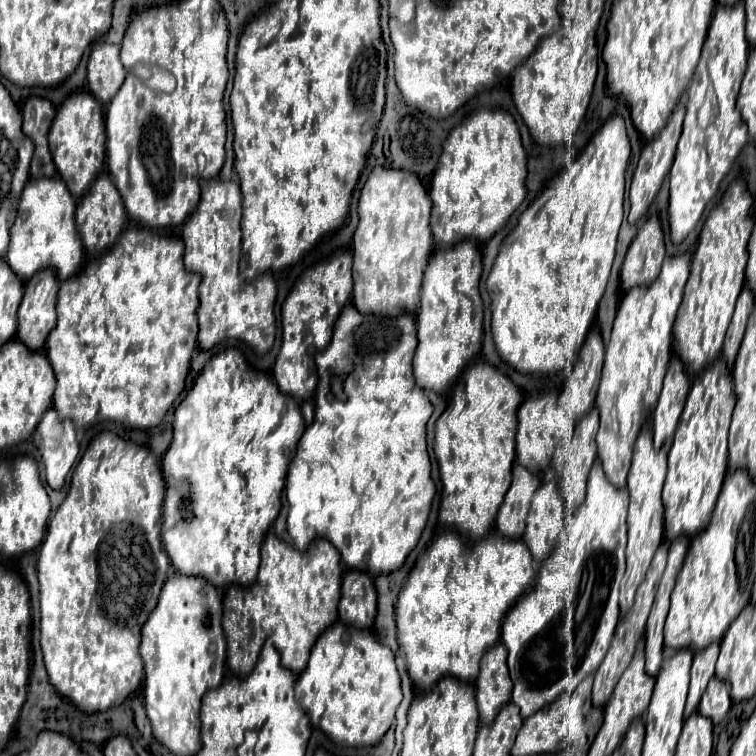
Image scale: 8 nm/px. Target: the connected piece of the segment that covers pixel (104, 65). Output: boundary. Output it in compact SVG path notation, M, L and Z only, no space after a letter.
M96 43L88 61L88 87L104 105L114 97L124 81L124 67L120 63L120 47L110 43Z

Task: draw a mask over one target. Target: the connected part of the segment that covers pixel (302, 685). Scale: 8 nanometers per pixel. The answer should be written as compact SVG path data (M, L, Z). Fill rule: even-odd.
M336 621L314 643L306 669L296 679L296 701L310 715L314 727L322 729L334 743L350 747L376 745L394 723L394 713L402 701L400 675L396 671L394 653L390 647L380 645L370 629L350 631L348 625Z

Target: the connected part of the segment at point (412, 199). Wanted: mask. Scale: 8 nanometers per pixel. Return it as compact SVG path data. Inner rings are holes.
M372 169L366 185L360 191L358 201L358 229L352 237L354 253L354 293L352 303L360 313L378 313L396 317L404 311L414 311L420 303L422 273L432 253L432 233L430 233L430 211L432 201L418 177L406 173L406 169Z

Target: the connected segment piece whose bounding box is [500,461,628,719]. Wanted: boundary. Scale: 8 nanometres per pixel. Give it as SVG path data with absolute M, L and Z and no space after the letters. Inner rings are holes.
M596 461L586 483L586 499L570 517L564 519L564 533L558 539L554 553L550 553L550 557L542 561L534 587L514 603L514 607L506 615L508 621L504 617L500 641L508 651L508 669L514 683L512 701L520 707L524 719L530 717L530 713L536 713L542 705L554 701L554 697L558 697L562 691L572 693L584 677L592 675L578 671L596 669L608 651L620 619L618 587L624 575L626 509L628 491L610 485L604 477L600 461Z

